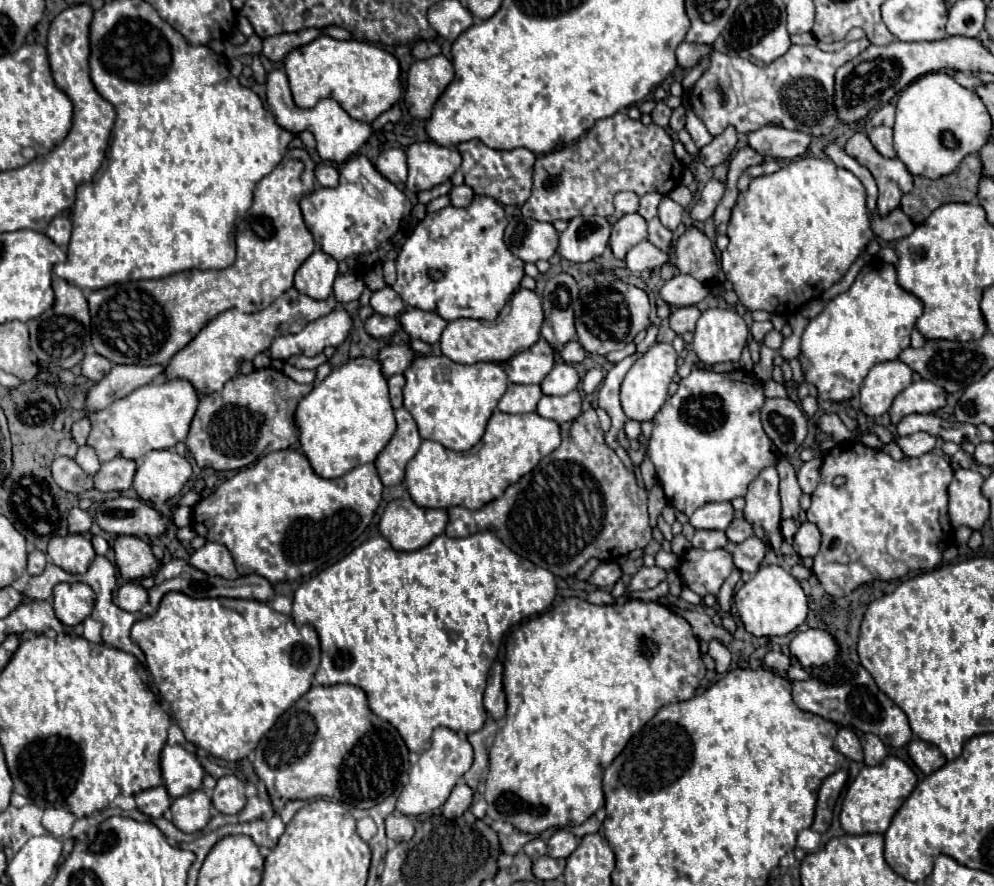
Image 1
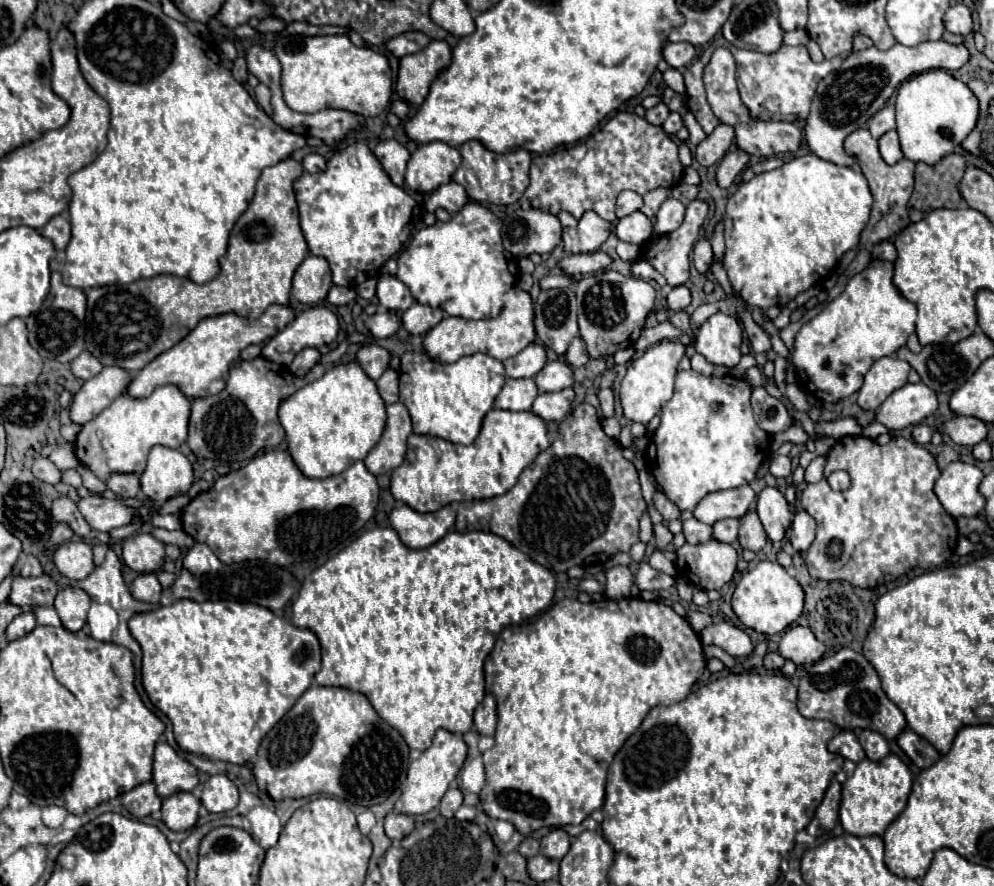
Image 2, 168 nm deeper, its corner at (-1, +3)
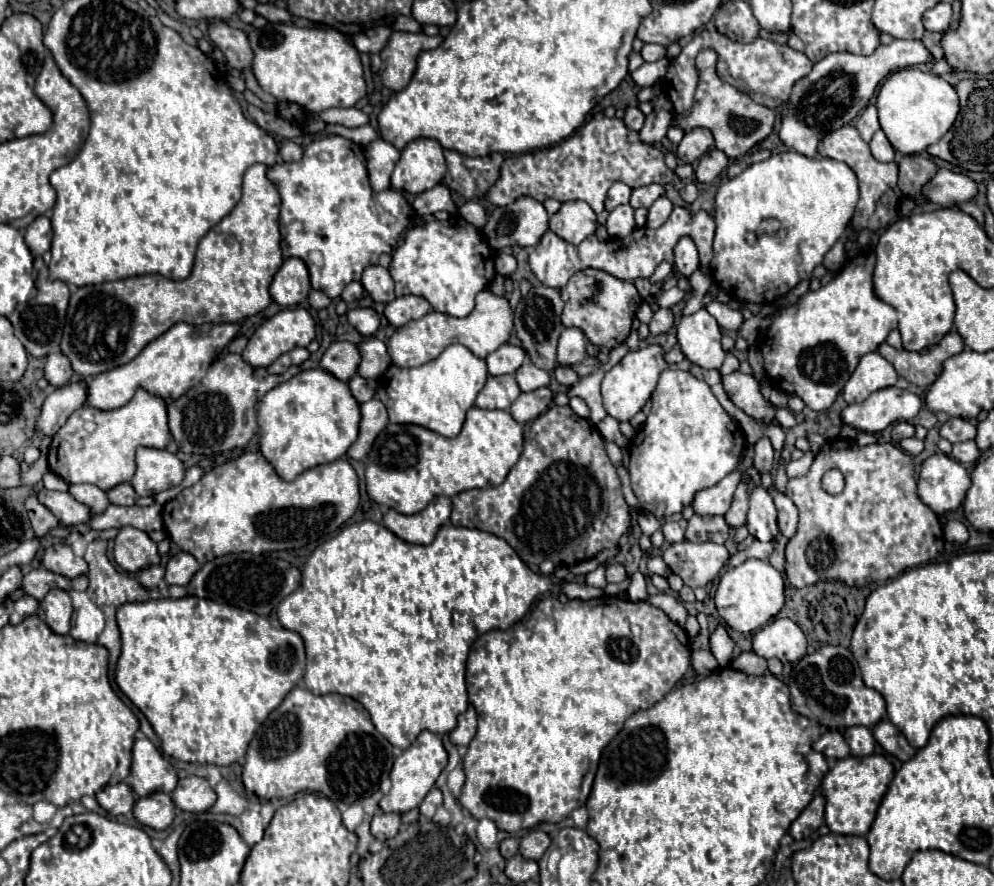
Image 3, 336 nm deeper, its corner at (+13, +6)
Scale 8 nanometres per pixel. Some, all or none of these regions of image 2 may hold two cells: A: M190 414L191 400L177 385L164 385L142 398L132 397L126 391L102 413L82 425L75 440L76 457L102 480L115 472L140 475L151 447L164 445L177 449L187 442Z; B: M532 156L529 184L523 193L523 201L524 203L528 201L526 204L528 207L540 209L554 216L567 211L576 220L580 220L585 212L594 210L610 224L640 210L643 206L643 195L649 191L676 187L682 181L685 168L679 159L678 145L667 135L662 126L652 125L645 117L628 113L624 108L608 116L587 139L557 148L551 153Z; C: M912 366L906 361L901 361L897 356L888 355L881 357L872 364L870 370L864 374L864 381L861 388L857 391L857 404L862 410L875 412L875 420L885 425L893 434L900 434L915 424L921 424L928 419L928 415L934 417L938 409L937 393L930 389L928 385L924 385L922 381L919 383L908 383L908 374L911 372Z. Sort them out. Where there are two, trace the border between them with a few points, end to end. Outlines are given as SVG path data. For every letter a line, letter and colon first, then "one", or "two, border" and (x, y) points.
A: one
B: two, border (642, 196), (634, 190), (624, 189), (616, 197), (615, 201), (614, 212), (617, 218)
C: two, border (907, 383), (897, 388), (876, 412)

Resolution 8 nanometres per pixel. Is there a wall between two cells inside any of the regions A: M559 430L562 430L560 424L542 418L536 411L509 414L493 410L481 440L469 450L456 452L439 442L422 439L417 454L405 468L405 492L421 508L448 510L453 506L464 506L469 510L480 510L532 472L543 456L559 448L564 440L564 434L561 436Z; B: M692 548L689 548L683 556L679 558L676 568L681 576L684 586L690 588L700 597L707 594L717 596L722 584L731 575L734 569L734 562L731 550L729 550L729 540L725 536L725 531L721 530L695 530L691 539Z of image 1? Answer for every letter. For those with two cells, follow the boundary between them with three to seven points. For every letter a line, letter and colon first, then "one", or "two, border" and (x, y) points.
A: one
B: two, border (692, 547), (701, 547), (708, 550), (718, 547), (728, 548)

